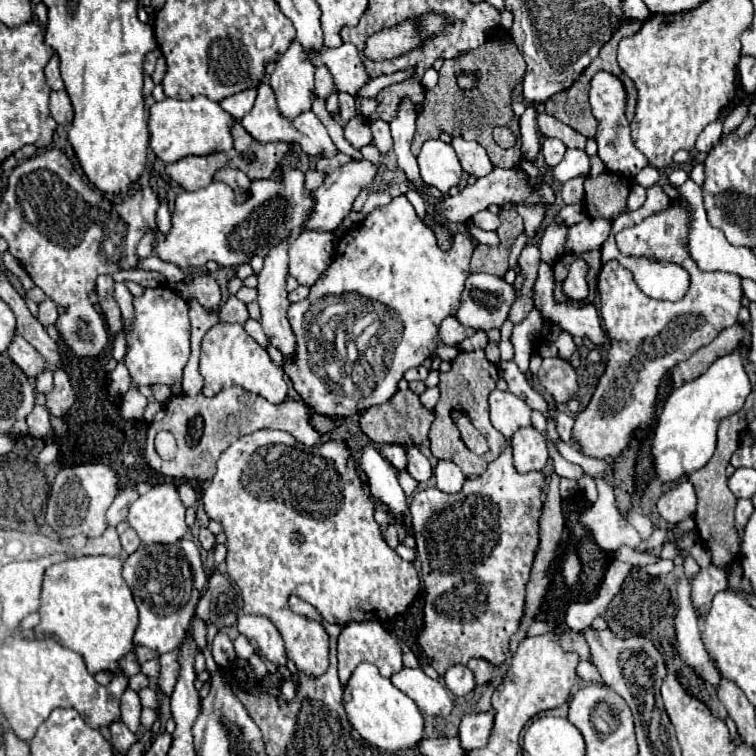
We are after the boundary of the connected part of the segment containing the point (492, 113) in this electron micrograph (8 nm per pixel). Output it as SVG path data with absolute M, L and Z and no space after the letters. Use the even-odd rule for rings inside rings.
M509 32L501 36L493 36L493 40L487 40L481 48L473 52L465 52L465 56L445 60L439 70L439 84L425 92L425 104L417 116L417 130L411 144L413 156L419 154L425 140L437 138L439 132L445 130L453 136L479 142L487 150L493 166L513 168L517 162L521 162L521 144L517 142L513 148L503 150L493 140L493 128L509 126L515 134L519 134L519 120L515 118L512 110L512 91L516 84L522 82L525 72L526 63L522 54L519 54L517 46L513 44ZM461 70L471 70L479 74L479 84L475 90L467 92L457 86L457 72ZM513 118L515 118L515 124L513 124Z

